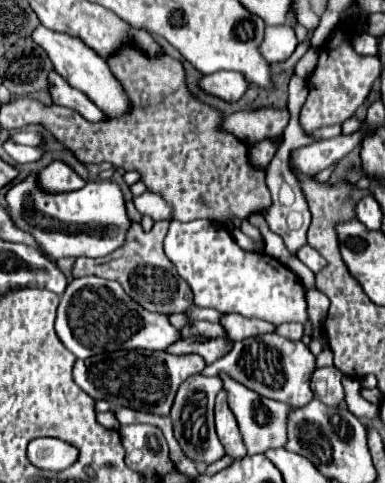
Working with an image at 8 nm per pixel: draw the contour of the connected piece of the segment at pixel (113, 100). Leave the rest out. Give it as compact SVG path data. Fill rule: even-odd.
M38 27L32 33L32 39L46 49L48 57L52 59L56 73L62 75L72 87L84 91L96 105L100 105L100 109L108 115L108 117L120 117L120 115L128 115L132 109L132 103L128 101L120 82L111 73L106 61L97 53L89 48L82 40L77 37L70 37L66 33L56 33L50 31L46 27Z

